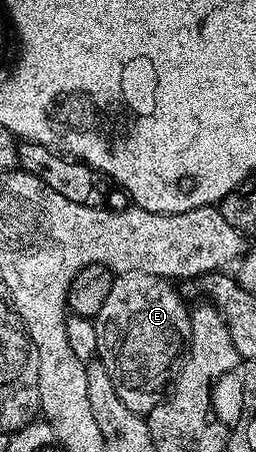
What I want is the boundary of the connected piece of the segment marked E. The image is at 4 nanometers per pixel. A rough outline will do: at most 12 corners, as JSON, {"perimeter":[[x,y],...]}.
{"perimeter":[[113,277],[94,319],[122,404],[166,397],[192,334],[169,279]]}

